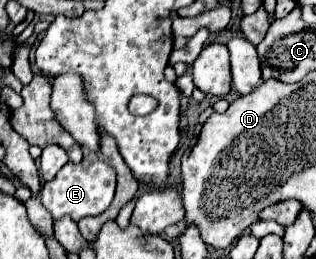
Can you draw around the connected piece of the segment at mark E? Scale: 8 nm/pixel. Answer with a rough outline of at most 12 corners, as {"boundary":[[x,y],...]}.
{"boundary":[[99,153],[67,163],[39,193],[57,221],[101,215],[115,173]]}

